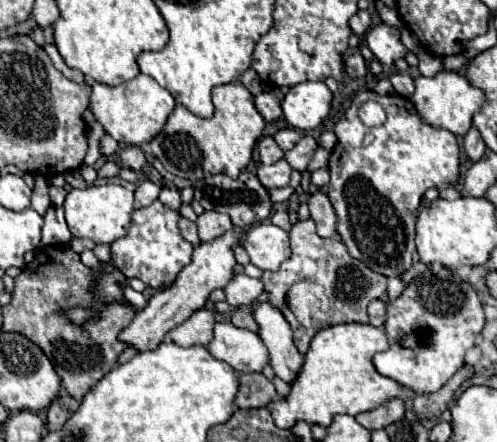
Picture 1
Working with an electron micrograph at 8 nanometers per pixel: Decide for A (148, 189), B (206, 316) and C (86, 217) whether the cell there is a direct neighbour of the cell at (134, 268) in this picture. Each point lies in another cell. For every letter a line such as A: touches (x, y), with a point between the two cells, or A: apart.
A: touches (146, 206)
B: apart
C: touches (127, 230)

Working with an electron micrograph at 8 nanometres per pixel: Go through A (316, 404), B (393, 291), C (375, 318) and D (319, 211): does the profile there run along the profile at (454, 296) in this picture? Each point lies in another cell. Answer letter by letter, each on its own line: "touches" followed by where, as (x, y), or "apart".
A: touches (376, 368)
B: touches (397, 296)
C: touches (385, 314)
D: apart

